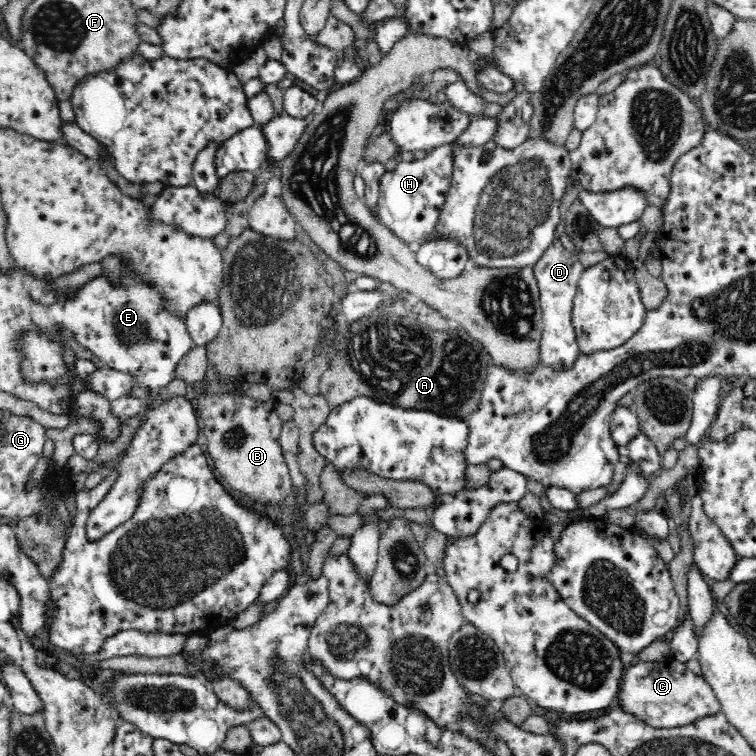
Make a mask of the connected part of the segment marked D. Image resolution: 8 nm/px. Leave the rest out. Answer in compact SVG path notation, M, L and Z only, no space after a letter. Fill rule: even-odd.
M558 237L533 266L539 285L540 302L543 312L543 327L538 342L538 360L554 371L570 370L581 355L574 325L570 318L573 298L576 296L585 267L574 252L569 252Z

